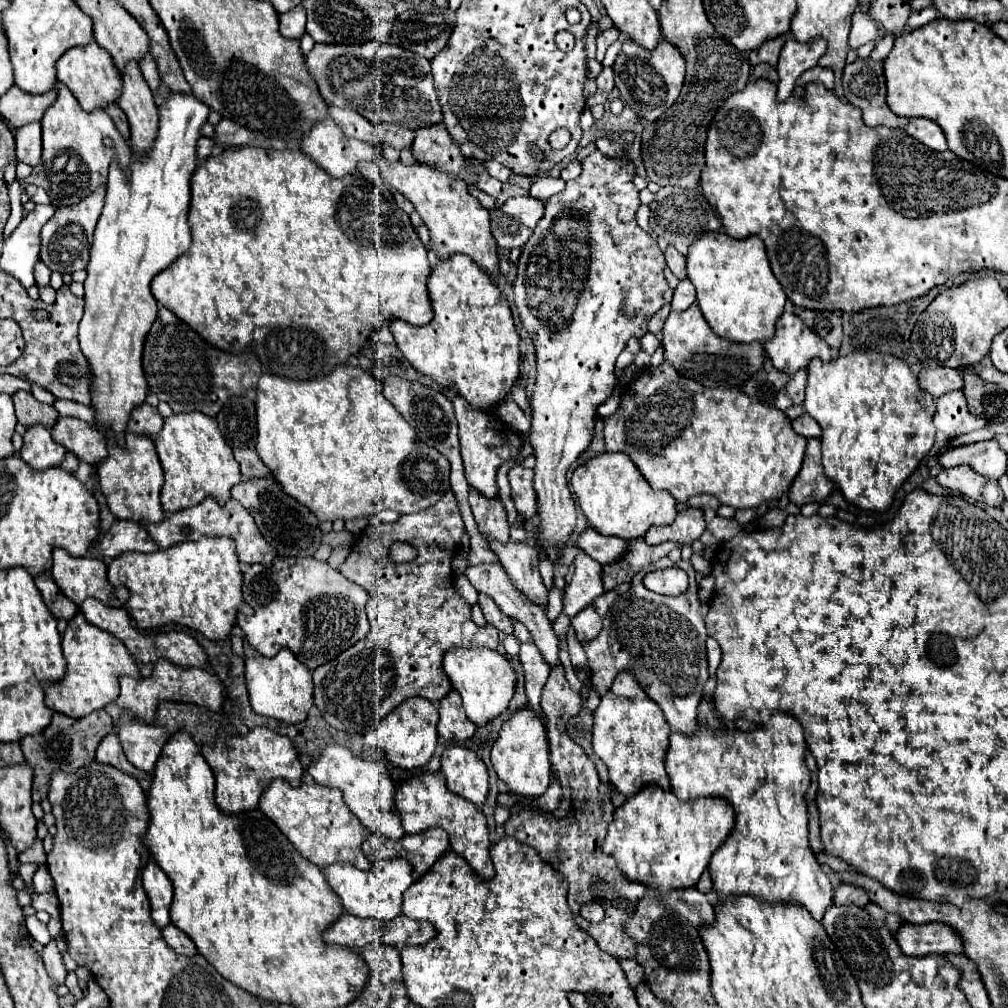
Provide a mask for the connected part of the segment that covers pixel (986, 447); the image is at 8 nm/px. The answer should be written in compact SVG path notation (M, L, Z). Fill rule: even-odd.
M995 439L979 441L973 445L965 445L961 449L945 451L939 457L939 463L947 469L953 465L969 465L979 475L999 479L1007 471L1007 453L997 445Z

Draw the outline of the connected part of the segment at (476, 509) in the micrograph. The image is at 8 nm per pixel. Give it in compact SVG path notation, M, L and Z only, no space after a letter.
M471 489L469 505L477 521L479 533L483 535L487 543L493 543L493 541L507 543L509 541L509 525L507 525L507 515L505 515L501 499L483 499L483 495Z

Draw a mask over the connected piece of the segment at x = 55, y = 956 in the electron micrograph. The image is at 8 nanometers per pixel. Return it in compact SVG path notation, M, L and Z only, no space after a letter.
M51 939L43 947L43 963L45 963L45 969L51 975L51 979L55 979L55 983L61 985L67 975L67 970L63 965L62 955L57 949L57 941L55 939Z

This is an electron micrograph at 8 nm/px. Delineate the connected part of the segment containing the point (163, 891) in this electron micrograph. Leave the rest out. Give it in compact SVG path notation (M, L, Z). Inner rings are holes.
M149 859L149 863L143 869L143 887L151 901L151 917L155 925L161 929L167 927L169 907L173 901L173 885L153 859Z

